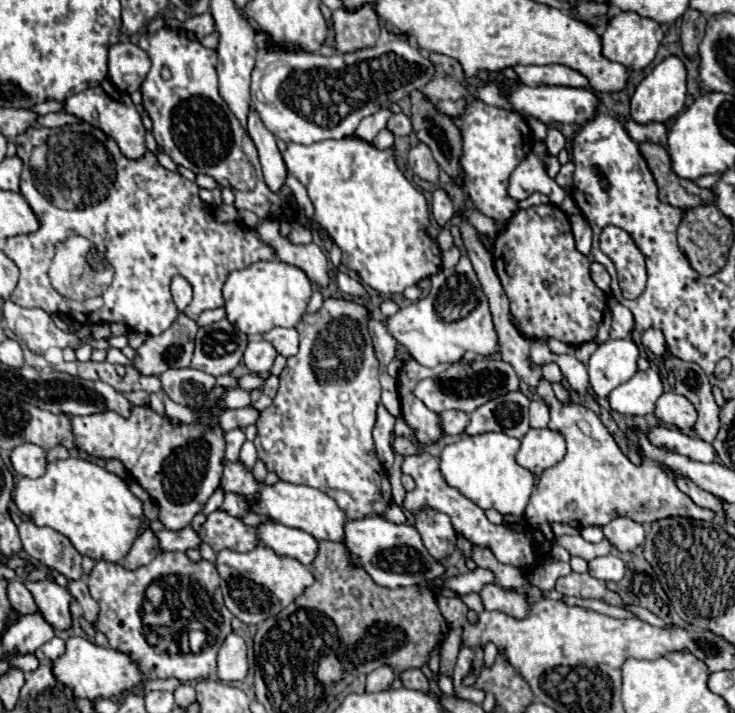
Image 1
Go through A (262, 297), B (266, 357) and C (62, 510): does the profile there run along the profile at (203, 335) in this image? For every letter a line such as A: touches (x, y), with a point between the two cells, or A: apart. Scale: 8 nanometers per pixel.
A: touches (237, 328)
B: touches (245, 348)
C: apart

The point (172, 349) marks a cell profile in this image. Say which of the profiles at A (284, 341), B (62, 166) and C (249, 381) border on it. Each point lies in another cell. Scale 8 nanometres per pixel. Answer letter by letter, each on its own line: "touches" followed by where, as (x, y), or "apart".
A: apart
B: touches (162, 331)
C: apart

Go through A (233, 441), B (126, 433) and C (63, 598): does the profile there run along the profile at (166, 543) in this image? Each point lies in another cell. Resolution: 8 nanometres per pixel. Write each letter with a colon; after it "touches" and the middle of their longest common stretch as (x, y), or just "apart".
A: apart
B: touches (177, 530)
C: apart

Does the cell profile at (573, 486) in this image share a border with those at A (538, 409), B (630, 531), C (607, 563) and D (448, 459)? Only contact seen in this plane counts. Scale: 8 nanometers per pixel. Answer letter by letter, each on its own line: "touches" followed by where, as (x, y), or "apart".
A: touches (548, 410)
B: touches (626, 518)
C: apart
D: touches (529, 498)

